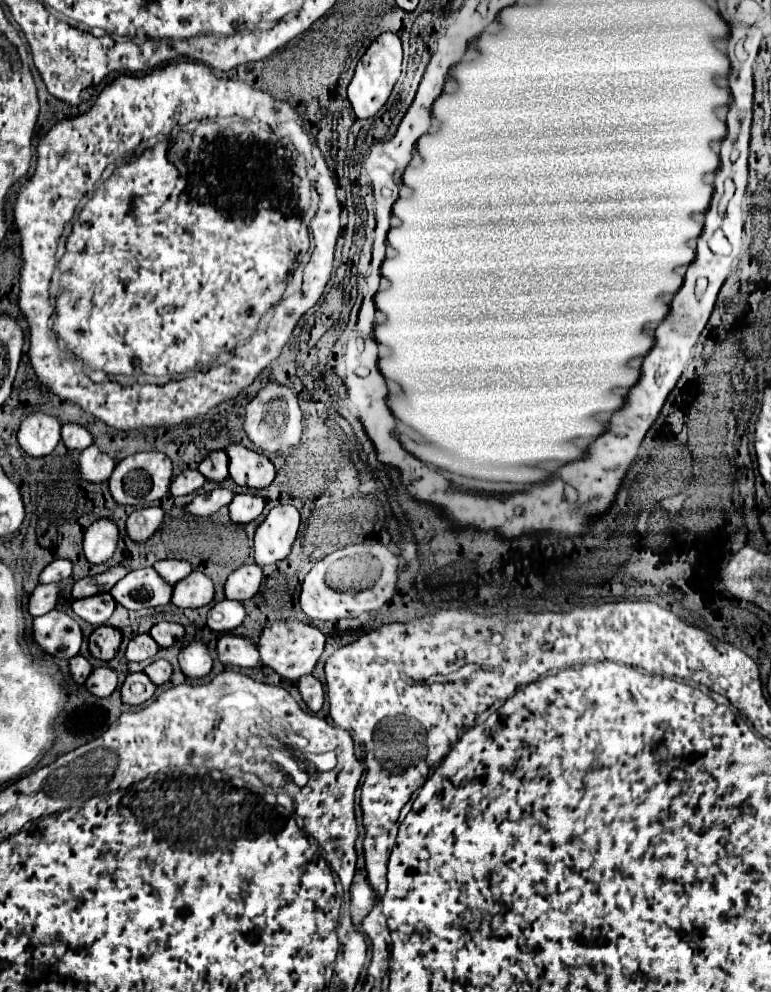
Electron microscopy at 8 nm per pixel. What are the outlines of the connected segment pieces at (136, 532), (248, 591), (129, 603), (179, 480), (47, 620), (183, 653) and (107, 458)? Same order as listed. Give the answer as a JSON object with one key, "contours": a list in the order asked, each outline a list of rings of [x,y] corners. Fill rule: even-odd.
{"contours":[[[[158,506],[134,510],[134,512],[128,516],[126,532],[128,532],[128,536],[130,536],[132,540],[144,542],[144,540],[148,540],[148,538],[158,530],[158,526],[162,524],[162,518],[164,518],[164,512],[162,512],[162,508],[158,508]]],[[[244,564],[228,576],[224,588],[226,598],[244,602],[258,592],[260,582],[262,582],[262,568],[258,564]]],[[[152,566],[132,570],[128,576],[116,582],[110,590],[118,604],[128,610],[142,610],[150,606],[164,606],[172,598],[172,586],[160,580],[160,574]]],[[[184,470],[182,474],[178,474],[178,476],[172,480],[170,492],[172,492],[174,496],[192,494],[192,492],[198,492],[204,482],[206,482],[206,478],[204,478],[198,470]]],[[[52,610],[34,618],[34,640],[56,658],[72,658],[82,644],[82,630],[64,610]]],[[[192,640],[180,650],[180,668],[186,676],[192,678],[204,678],[212,670],[212,654],[208,650],[208,644],[202,640]]],[[[96,444],[88,446],[82,454],[80,454],[80,472],[86,480],[90,482],[102,482],[108,480],[112,470],[114,470],[114,460],[110,454],[102,452],[100,448],[96,448]]]]}

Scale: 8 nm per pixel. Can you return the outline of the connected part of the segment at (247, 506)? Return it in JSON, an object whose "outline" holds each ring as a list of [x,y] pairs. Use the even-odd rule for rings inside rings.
{"outline":[[[236,494],[230,502],[230,518],[236,524],[248,524],[262,514],[266,500],[254,494]]]}

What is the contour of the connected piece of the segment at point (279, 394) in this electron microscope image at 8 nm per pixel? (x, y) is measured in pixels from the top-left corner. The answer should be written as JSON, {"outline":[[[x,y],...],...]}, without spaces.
{"outline":[[[268,382],[256,398],[246,406],[246,422],[244,430],[248,438],[266,452],[278,452],[280,448],[296,446],[300,442],[302,434],[302,412],[298,406],[298,396],[296,392],[280,382]]]}

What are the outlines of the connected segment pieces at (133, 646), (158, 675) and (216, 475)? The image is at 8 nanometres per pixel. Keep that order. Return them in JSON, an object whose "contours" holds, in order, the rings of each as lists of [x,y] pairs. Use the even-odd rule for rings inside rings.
{"contours":[[[[138,634],[130,640],[130,644],[126,648],[126,658],[130,662],[144,662],[144,660],[156,656],[158,650],[160,650],[160,646],[152,640],[150,634]]],[[[156,660],[144,668],[144,672],[150,676],[150,680],[158,686],[166,684],[172,678],[172,664],[168,660]]],[[[212,450],[198,466],[198,470],[214,482],[222,482],[228,476],[228,456],[224,450]]]]}

